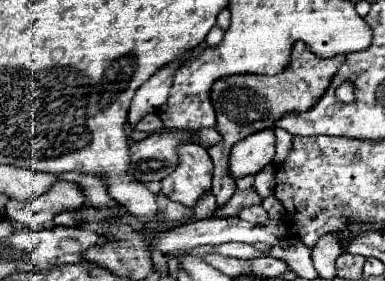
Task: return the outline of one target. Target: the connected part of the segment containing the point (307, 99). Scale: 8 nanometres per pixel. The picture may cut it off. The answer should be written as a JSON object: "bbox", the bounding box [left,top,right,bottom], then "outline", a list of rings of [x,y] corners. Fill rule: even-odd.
{"bbox":[209,43,345,207],"outline":[[[295,43],[293,47],[293,61],[291,67],[275,77],[265,75],[231,75],[227,79],[219,79],[213,85],[211,101],[217,113],[217,131],[223,141],[209,147],[209,155],[215,163],[213,171],[213,195],[217,199],[217,207],[223,207],[231,195],[235,193],[235,181],[229,177],[229,151],[231,147],[245,139],[247,135],[253,135],[257,131],[273,129],[275,121],[281,119],[287,113],[299,113],[309,111],[317,105],[317,101],[325,95],[333,75],[343,65],[345,57],[337,55],[335,59],[321,59],[315,53],[307,49],[305,43]]]}

